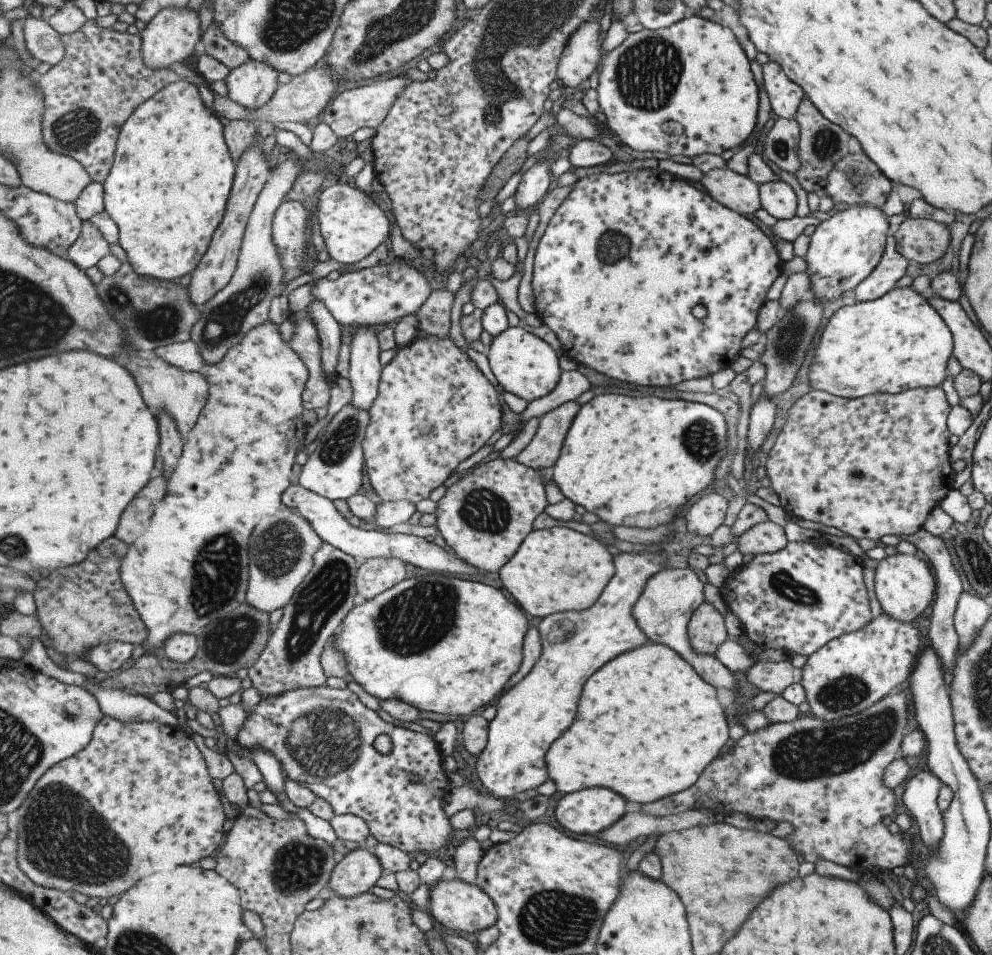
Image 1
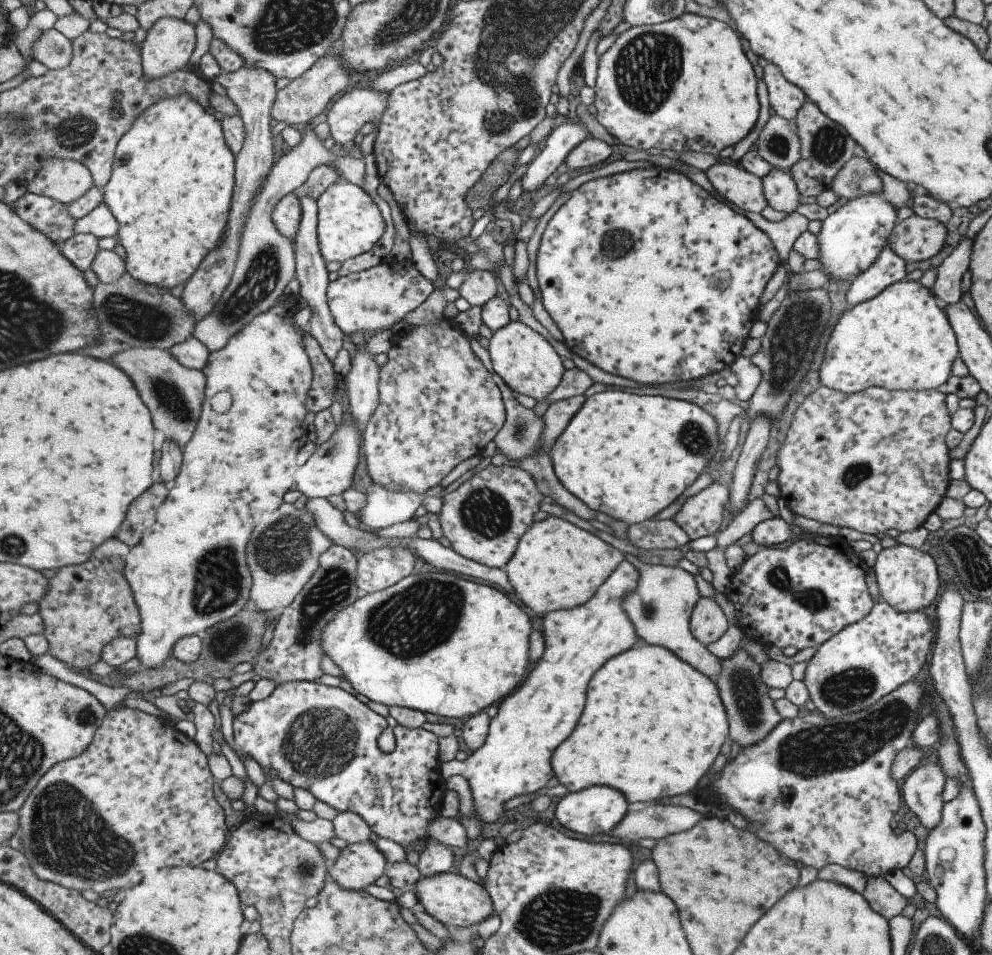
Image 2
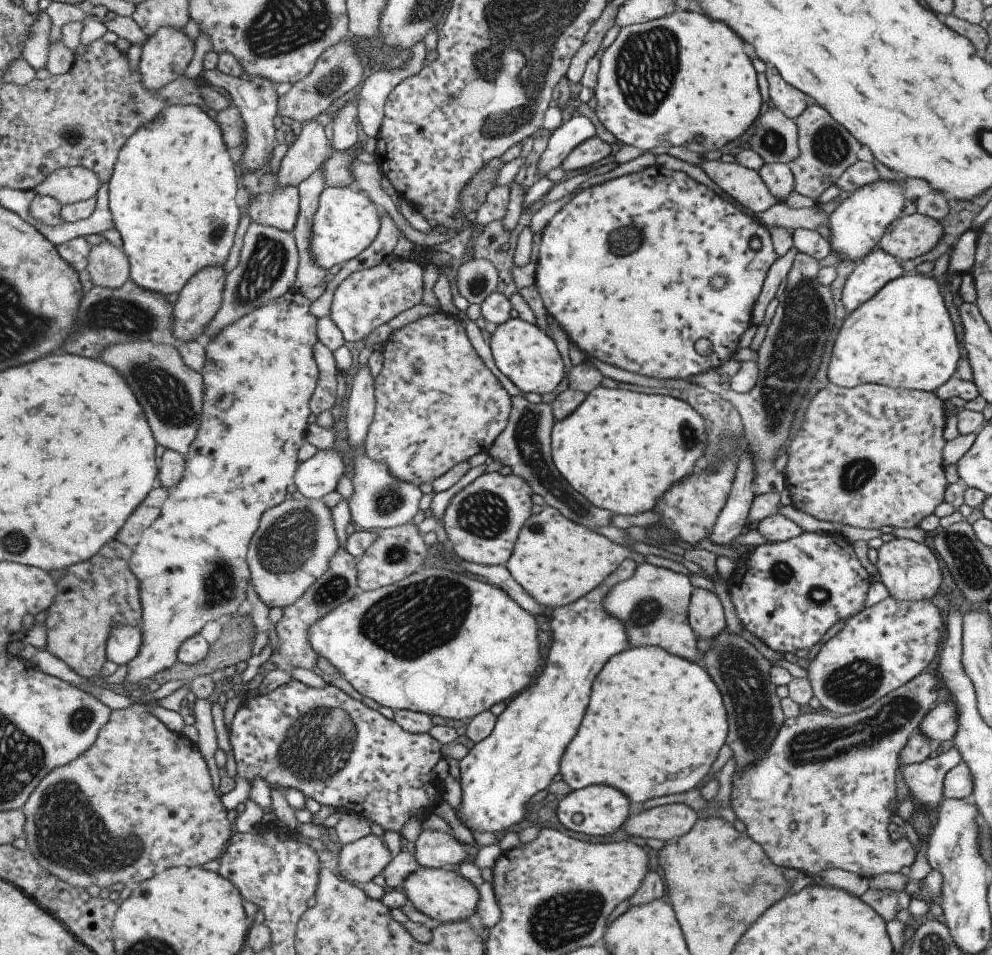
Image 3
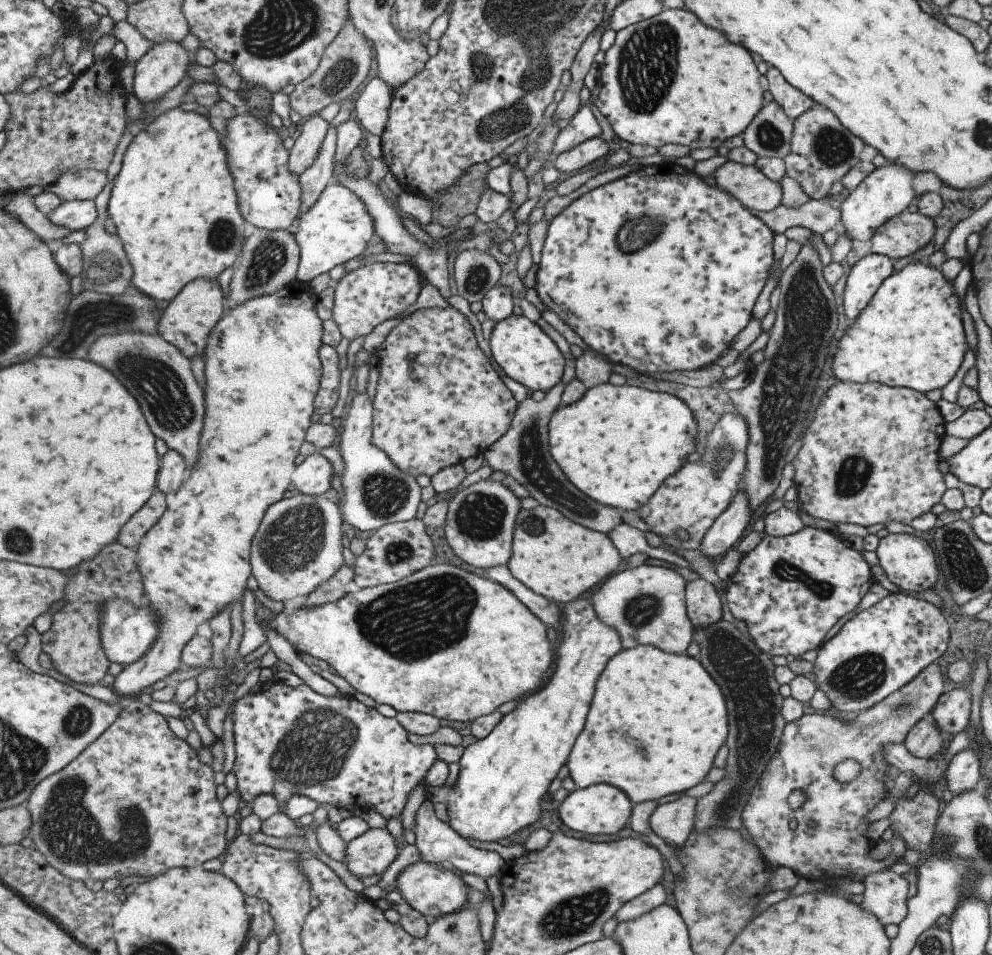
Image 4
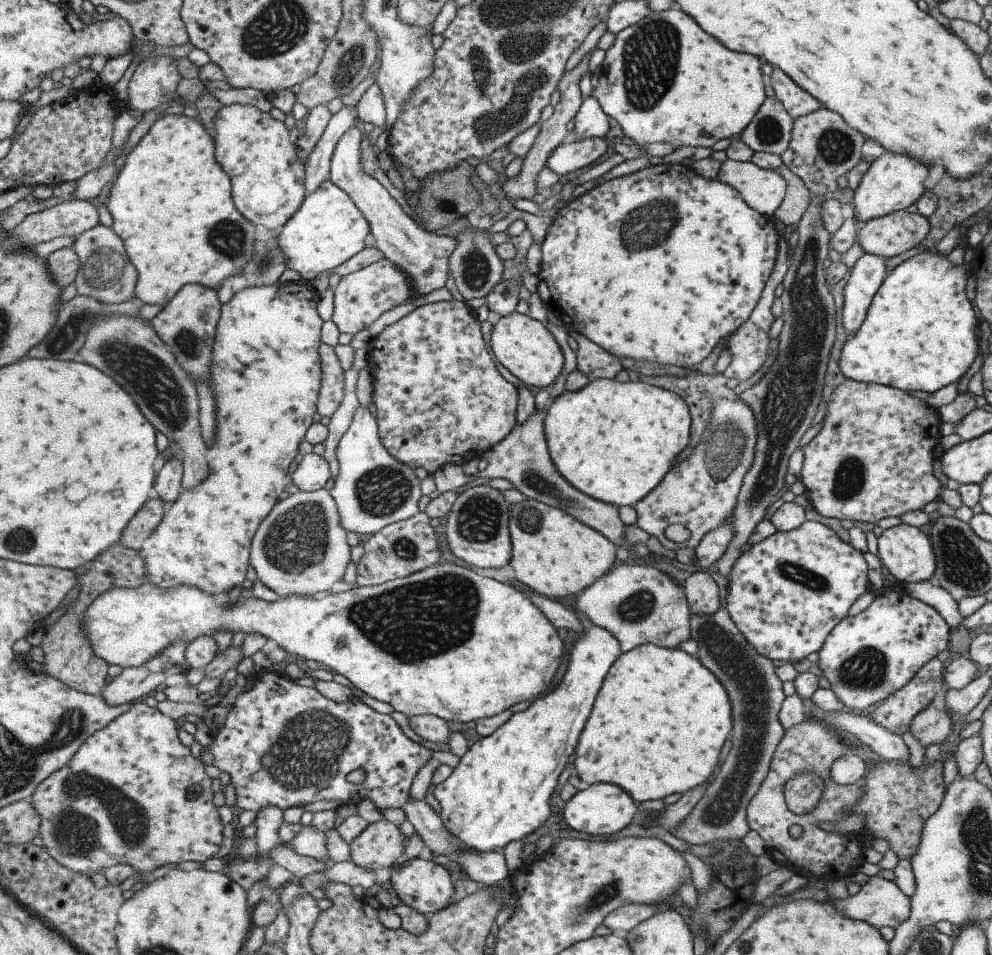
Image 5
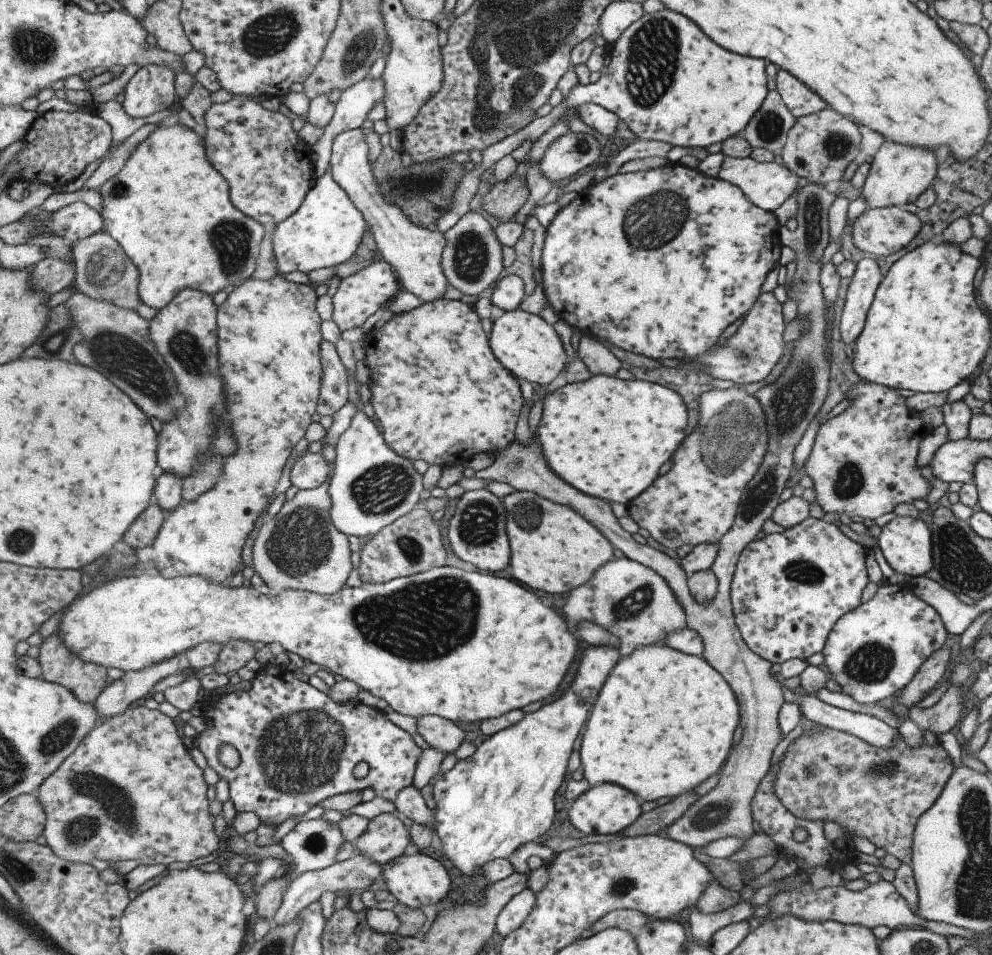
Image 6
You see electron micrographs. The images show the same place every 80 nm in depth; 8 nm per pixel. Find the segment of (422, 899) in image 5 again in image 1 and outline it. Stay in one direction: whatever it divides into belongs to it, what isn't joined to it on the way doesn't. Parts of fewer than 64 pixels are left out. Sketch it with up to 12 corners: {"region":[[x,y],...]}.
{"region":[[474,884],[430,887],[428,913],[448,932],[473,934],[498,920]]}

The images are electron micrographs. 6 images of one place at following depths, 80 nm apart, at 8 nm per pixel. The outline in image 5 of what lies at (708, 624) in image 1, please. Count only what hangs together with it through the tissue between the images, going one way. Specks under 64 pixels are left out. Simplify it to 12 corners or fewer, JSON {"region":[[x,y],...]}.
{"region":[[693,570],[681,586],[691,615],[712,615],[722,592]]}

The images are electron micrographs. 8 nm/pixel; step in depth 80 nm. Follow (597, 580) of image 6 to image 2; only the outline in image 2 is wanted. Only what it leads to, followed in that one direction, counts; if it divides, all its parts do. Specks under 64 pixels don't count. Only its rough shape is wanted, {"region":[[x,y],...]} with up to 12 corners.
{"region":[[636,562],[622,609],[640,643],[715,682],[720,662],[691,636],[693,575]]}

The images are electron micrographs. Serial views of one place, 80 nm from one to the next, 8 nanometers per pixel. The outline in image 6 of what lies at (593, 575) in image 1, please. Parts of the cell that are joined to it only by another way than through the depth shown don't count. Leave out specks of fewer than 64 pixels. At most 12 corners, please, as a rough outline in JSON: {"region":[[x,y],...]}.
{"region":[[527,491],[501,500],[509,570],[565,594],[613,560],[570,508]]}

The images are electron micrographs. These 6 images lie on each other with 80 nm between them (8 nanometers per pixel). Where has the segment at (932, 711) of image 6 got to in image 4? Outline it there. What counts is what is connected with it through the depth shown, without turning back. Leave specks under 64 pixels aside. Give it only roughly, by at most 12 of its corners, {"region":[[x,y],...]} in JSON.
{"region":[[928,716],[907,733],[904,747],[916,759],[939,750],[939,731]]}

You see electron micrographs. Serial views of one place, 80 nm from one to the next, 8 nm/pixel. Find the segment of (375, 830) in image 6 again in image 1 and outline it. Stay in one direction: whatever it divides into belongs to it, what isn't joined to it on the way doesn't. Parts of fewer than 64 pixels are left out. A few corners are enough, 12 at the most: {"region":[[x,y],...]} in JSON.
{"region":[[365,848],[345,851],[326,892],[354,897],[375,886],[383,873]]}

